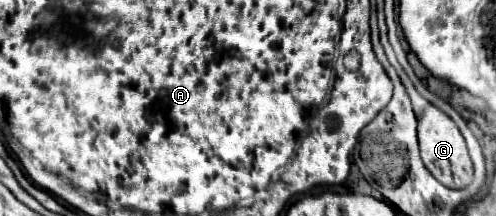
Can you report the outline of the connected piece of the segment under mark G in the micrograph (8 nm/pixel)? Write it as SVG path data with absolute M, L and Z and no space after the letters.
M383 36L383 46L385 46L385 54L389 58L389 62L397 68L397 74L413 102L413 110L415 110L415 116L417 116L417 122L419 122L419 148L421 148L421 158L425 162L425 166L429 168L429 172L447 188L455 188L455 190L461 190L465 186L469 186L473 182L473 162L467 154L467 146L465 146L465 140L459 132L459 128L455 126L455 122L445 114L441 112L439 108L435 108L433 104L429 104L411 84L411 80L407 78L407 74L403 72L403 68L399 64L395 64L395 54L387 42L387 38Z

